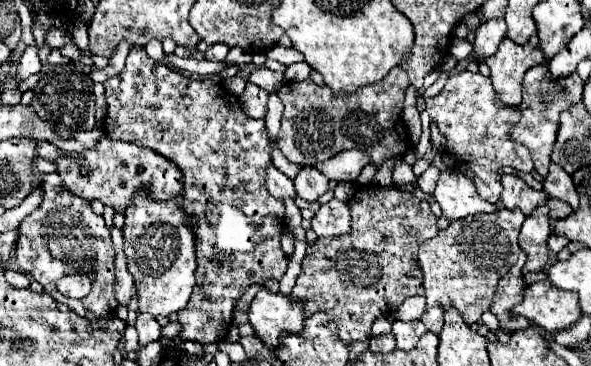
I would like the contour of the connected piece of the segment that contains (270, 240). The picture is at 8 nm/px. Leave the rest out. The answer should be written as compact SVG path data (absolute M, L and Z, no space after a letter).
M132 48L128 58L126 58L126 66L124 70L106 80L104 82L104 88L106 88L106 100L108 100L108 114L106 114L106 134L114 140L124 140L124 142L132 142L132 144L142 144L142 146L148 146L152 148L154 152L162 154L164 158L172 160L184 174L184 188L182 188L182 194L184 194L184 210L192 216L196 216L196 262L198 262L198 268L196 268L196 286L194 286L194 292L190 296L190 302L186 308L182 308L182 312L178 312L178 322L182 324L182 332L178 334L182 340L190 340L190 336L198 336L198 332L216 332L216 336L222 336L226 338L226 332L228 332L228 324L232 322L234 318L234 306L238 302L238 298L248 290L248 286L256 284L256 282L264 282L268 279L280 280L286 272L286 266L288 266L288 256L284 254L284 250L280 248L280 234L282 230L286 228L284 226L284 204L274 200L268 190L266 190L266 168L268 164L272 164L272 146L270 146L270 140L266 136L266 128L264 128L264 120L254 120L250 116L246 116L240 108L240 102L234 94L230 94L222 84L214 82L214 80L192 80L192 78L186 78L182 76L180 72L168 68L166 64L160 64L156 60L152 60L144 48Z

